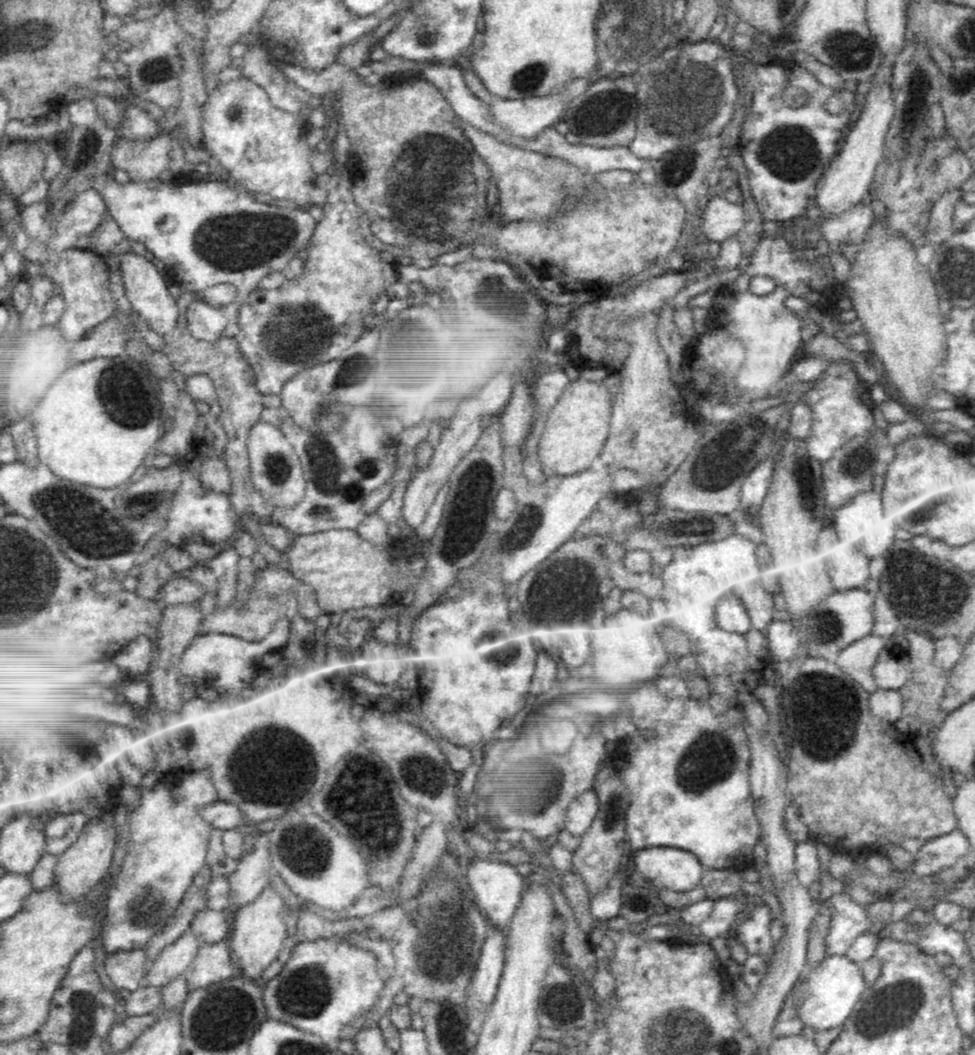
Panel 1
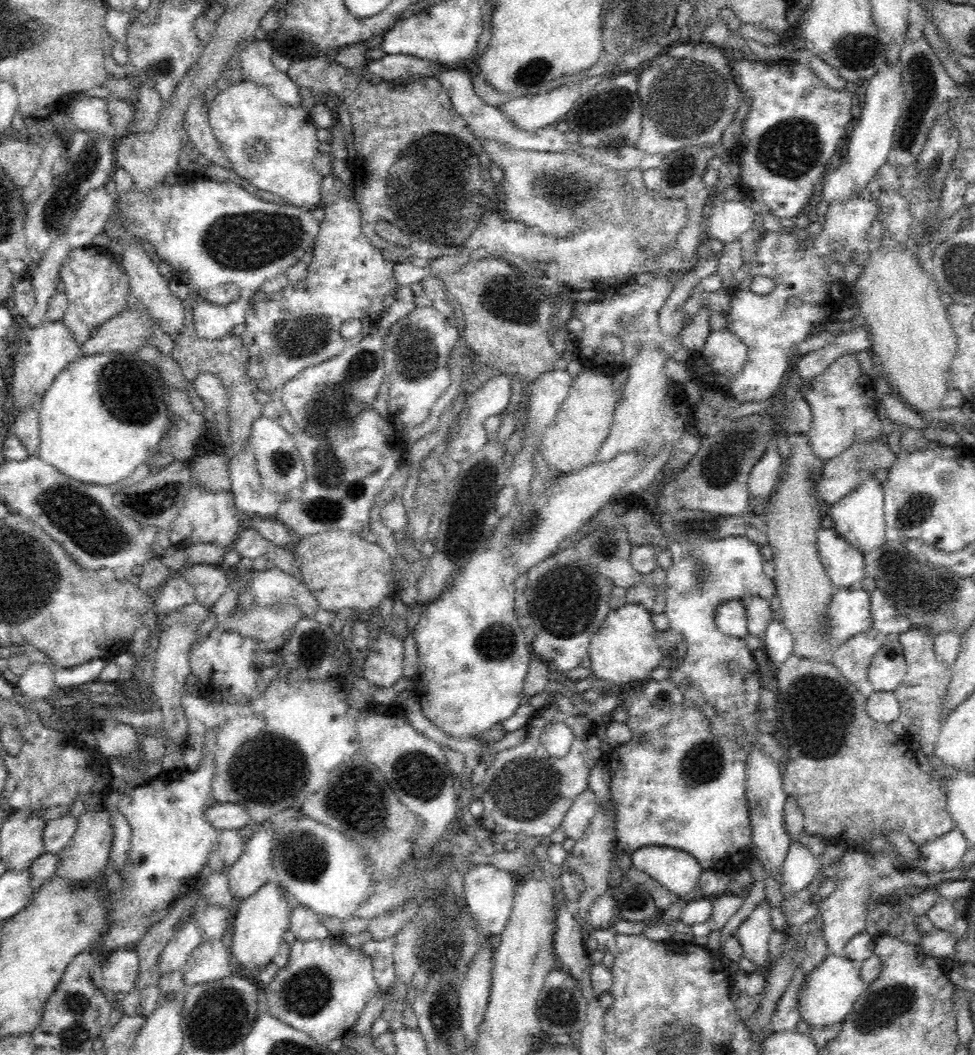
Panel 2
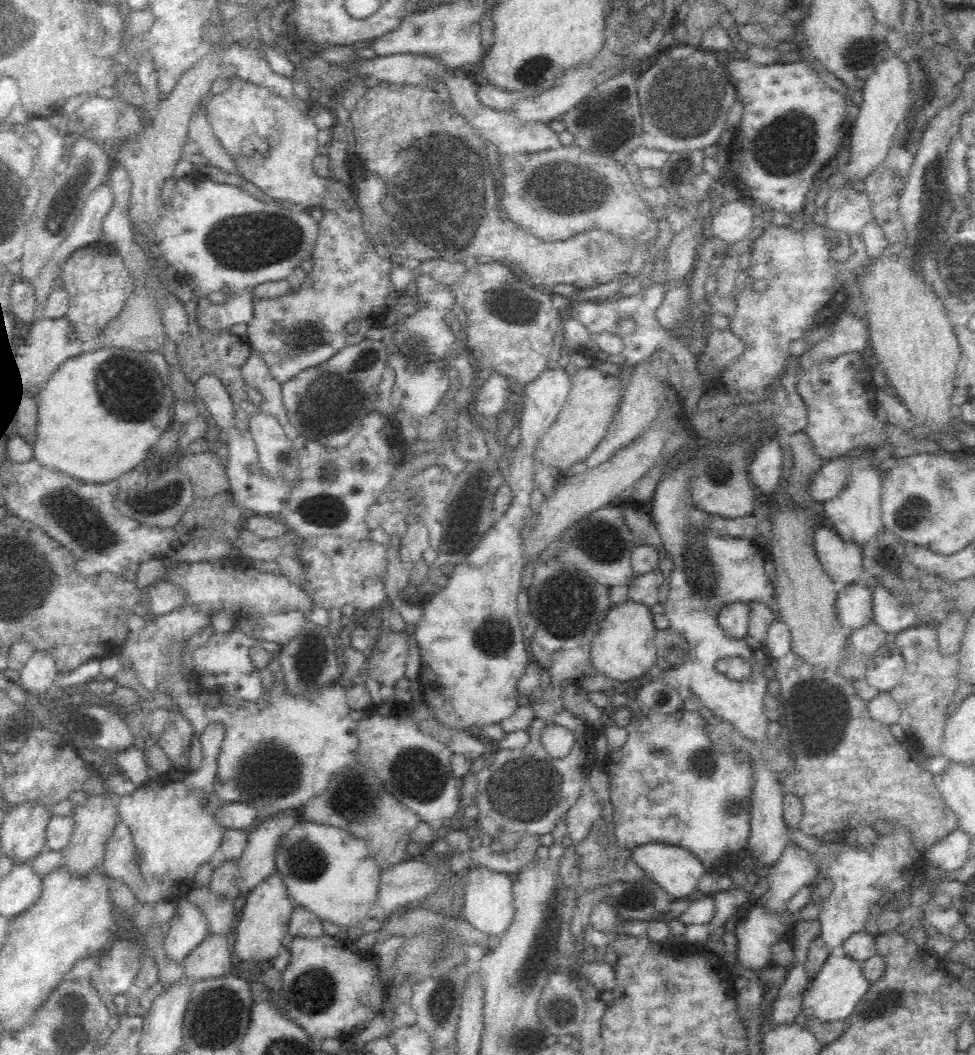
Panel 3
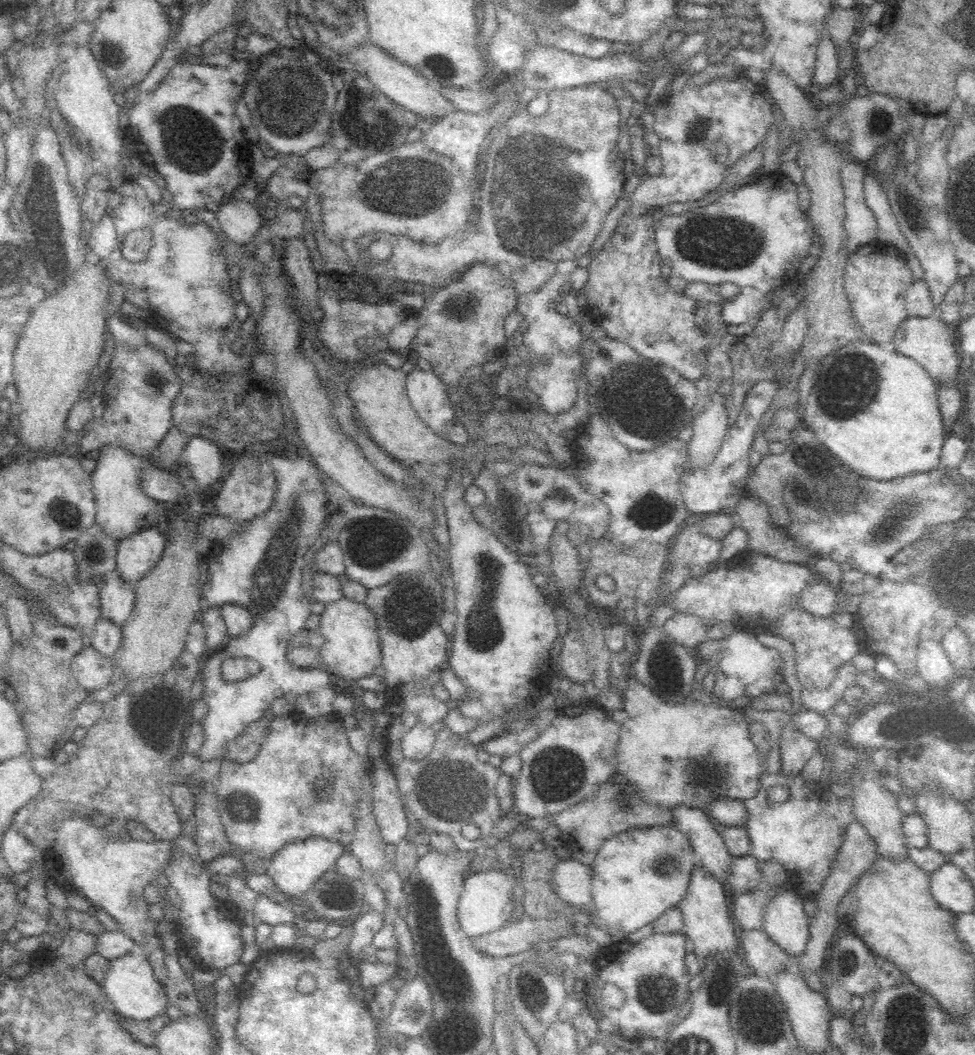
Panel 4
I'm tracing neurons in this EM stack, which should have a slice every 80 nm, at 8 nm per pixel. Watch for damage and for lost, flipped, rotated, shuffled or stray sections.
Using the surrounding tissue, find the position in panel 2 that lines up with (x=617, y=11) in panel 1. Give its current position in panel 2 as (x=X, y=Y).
(x=621, y=10)

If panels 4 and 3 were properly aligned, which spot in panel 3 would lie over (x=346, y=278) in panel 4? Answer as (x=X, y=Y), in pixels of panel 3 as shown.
(x=628, y=278)

